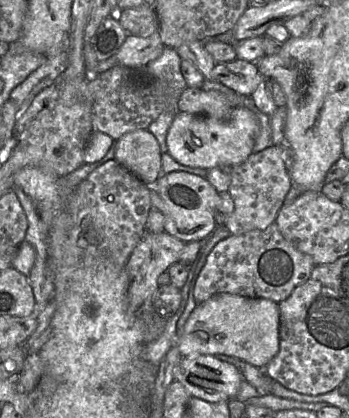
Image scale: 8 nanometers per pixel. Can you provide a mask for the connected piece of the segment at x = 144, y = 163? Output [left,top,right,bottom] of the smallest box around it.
[114,129,162,186]

